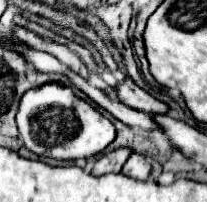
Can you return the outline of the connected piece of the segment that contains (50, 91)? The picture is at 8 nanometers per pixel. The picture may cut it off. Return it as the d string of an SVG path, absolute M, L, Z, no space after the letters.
M47 83L23 95L17 111L17 127L19 139L31 153L55 161L95 157L115 139L113 123L87 101L79 99L71 87L59 83Z

